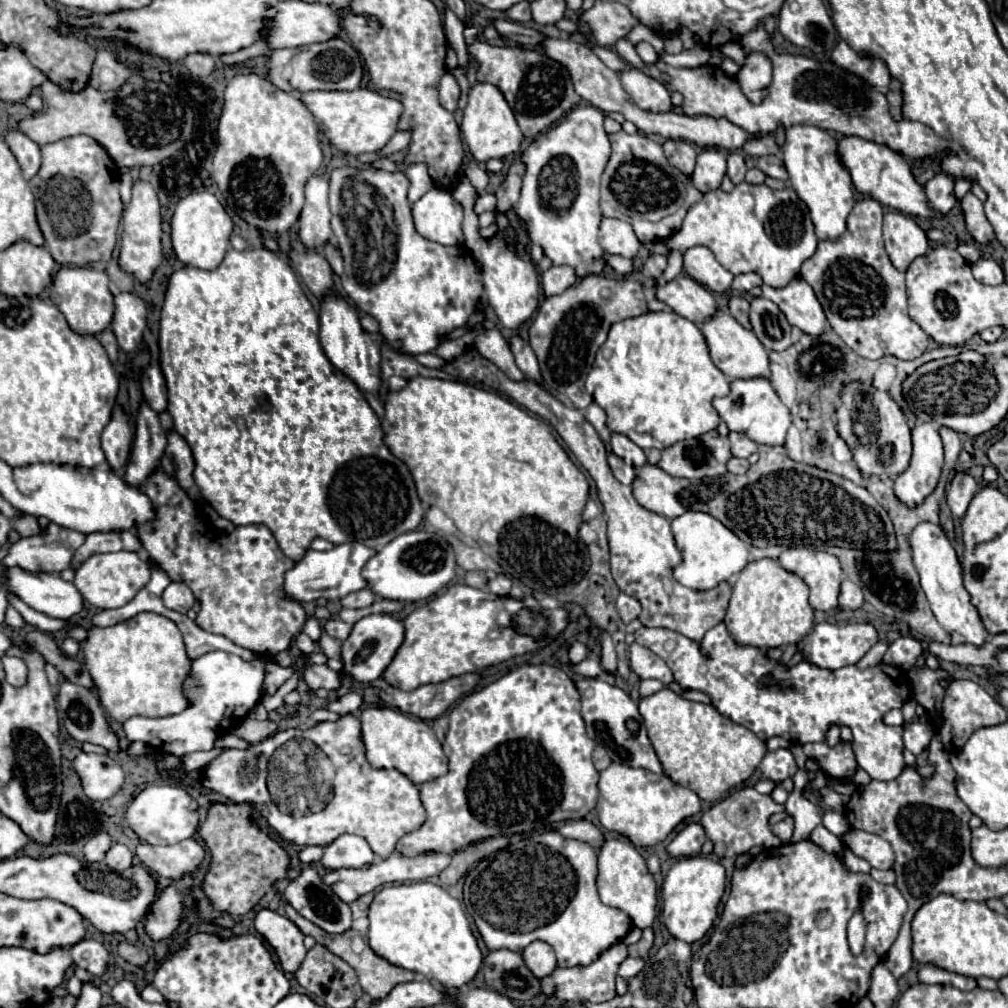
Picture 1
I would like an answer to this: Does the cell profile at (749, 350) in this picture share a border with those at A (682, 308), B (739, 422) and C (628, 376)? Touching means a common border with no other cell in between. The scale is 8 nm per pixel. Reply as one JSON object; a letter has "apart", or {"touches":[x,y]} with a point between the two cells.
{"A":{"touches":[711,318]},"B":{"touches":[751,378]},"C":{"touches":[711,357]}}

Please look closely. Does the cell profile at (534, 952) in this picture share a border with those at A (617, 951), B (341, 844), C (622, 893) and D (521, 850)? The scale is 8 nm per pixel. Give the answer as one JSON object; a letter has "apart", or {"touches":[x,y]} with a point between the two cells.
{"A":{"touches":[549,975]},"B":"apart","C":"apart","D":{"touches":[547,944]}}

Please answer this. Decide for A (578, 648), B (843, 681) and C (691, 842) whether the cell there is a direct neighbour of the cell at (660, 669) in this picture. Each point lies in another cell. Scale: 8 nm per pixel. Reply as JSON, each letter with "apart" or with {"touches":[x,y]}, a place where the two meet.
{"A":"apart","B":{"touches":[659,658]},"C":"apart"}

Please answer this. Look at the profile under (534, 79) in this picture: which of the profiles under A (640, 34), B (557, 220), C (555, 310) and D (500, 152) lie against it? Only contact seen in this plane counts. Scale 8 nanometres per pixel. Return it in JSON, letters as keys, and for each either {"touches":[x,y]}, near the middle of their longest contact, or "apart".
{"A":"apart","B":{"touches":[554,124]},"C":"apart","D":{"touches":[507,104]}}

